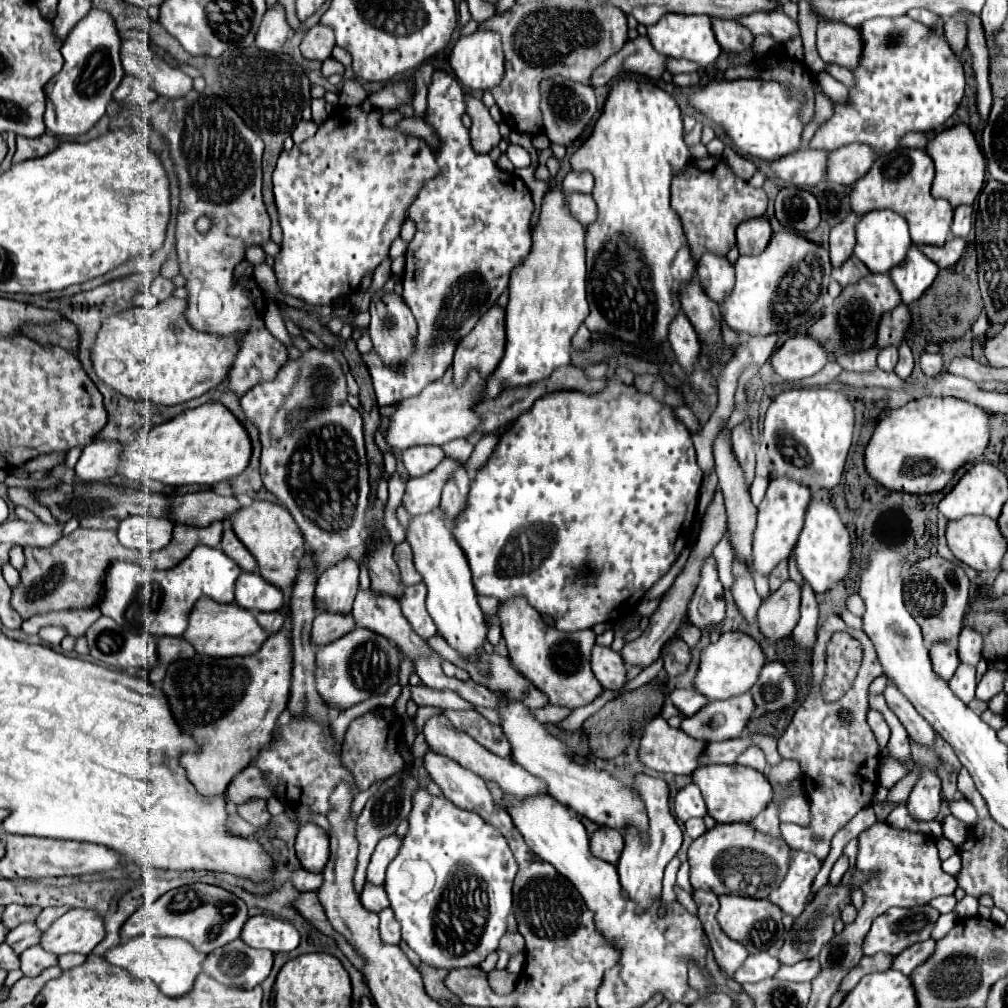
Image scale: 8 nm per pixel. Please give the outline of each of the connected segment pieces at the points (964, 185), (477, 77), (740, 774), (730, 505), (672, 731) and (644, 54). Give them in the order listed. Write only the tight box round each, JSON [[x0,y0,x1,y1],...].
[[925,124,985,208],[451,32,503,94],[693,764,773,822],[713,428,757,564],[637,716,705,774],[593,36,667,88]]

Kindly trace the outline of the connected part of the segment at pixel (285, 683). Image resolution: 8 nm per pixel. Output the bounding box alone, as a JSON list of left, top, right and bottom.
[161,630,291,796]

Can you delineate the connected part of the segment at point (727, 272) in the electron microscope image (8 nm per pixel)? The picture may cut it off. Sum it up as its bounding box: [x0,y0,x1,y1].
[697,252,735,304]

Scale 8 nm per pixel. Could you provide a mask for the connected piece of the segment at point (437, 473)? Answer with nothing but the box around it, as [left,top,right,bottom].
[403,458,459,516]

